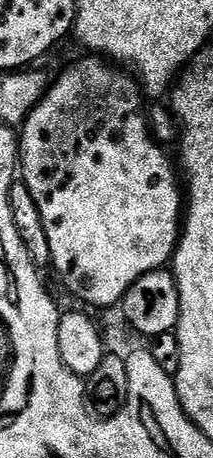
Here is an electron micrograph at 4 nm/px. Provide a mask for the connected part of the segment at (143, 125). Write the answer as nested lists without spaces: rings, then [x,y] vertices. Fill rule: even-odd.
[[[83,57],[87,58],[73,63],[56,82],[54,79],[48,85],[47,93],[35,105],[31,115],[24,120],[17,138],[17,162],[21,167],[21,180],[27,185],[29,196],[33,196],[33,204],[37,204],[37,212],[41,216],[41,224],[49,240],[50,265],[55,266],[60,280],[67,285],[68,292],[76,294],[81,301],[88,302],[91,306],[118,307],[134,282],[141,280],[141,276],[149,272],[164,269],[174,259],[175,247],[179,245],[181,219],[185,214],[185,198],[181,193],[176,163],[174,166],[170,156],[163,151],[166,149],[151,137],[148,115],[139,107],[141,94],[137,89],[136,79],[130,73],[108,64],[102,57]]]

